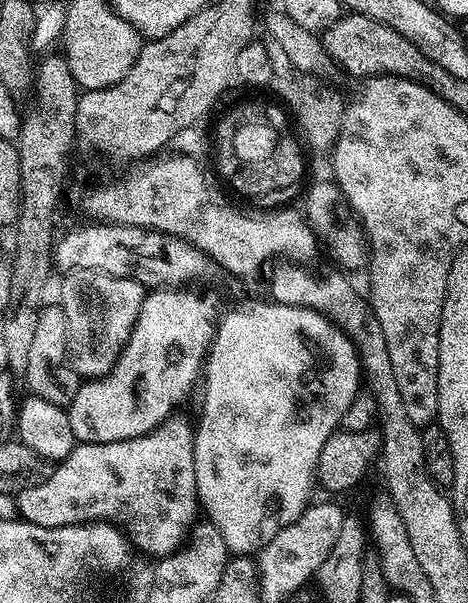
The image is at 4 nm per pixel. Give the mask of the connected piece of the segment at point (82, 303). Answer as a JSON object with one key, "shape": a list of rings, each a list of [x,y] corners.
{"shape":[[[83,269],[65,274],[61,280],[60,304],[64,315],[68,315],[70,365],[79,378],[102,377],[114,366],[122,348],[128,343],[148,290],[132,279],[120,279]]]}

